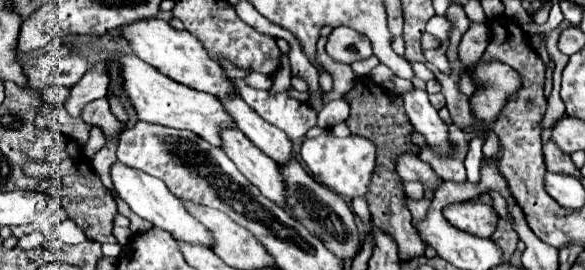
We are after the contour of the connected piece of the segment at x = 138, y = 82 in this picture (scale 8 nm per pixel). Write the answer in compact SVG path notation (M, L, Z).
M119 54L117 62L121 64L121 78L123 78L121 88L127 94L131 106L135 108L135 114L139 120L191 130L191 132L203 136L203 140L211 142L213 146L221 146L219 128L231 126L233 120L223 110L223 106L219 104L219 100L215 96L199 92L195 88L187 88L185 84L171 80L169 76L161 74L153 66L139 60L135 54Z

